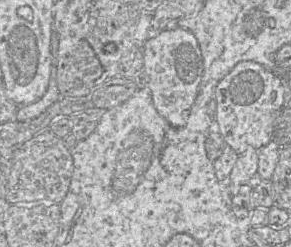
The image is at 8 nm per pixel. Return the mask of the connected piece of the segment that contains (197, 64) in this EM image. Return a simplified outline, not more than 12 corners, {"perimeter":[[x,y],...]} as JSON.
{"perimeter":[[164,29],[142,46],[160,116],[186,125],[203,74],[194,34]]}

